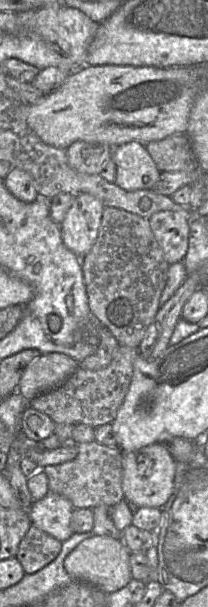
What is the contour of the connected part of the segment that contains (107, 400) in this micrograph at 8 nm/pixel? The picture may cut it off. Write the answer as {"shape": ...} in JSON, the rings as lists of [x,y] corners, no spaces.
{"shape":[[[119,345],[111,363],[100,370],[78,369],[59,387],[42,393],[29,401],[29,407],[47,414],[56,424],[86,424],[93,428],[112,423],[128,392],[133,363],[138,348]]]}

